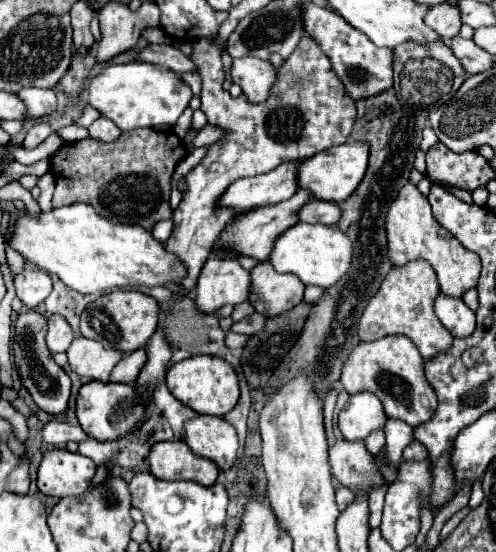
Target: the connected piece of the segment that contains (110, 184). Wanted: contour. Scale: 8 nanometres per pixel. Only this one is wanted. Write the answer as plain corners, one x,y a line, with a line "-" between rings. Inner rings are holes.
138,128
122,132
114,142
100,142
84,138
64,144
50,158
50,172
56,178
54,206
74,202
90,204
102,218
142,226
152,232
154,224
172,216
170,210
170,178
174,166
186,156
184,144
174,148
172,132
158,132
154,128

